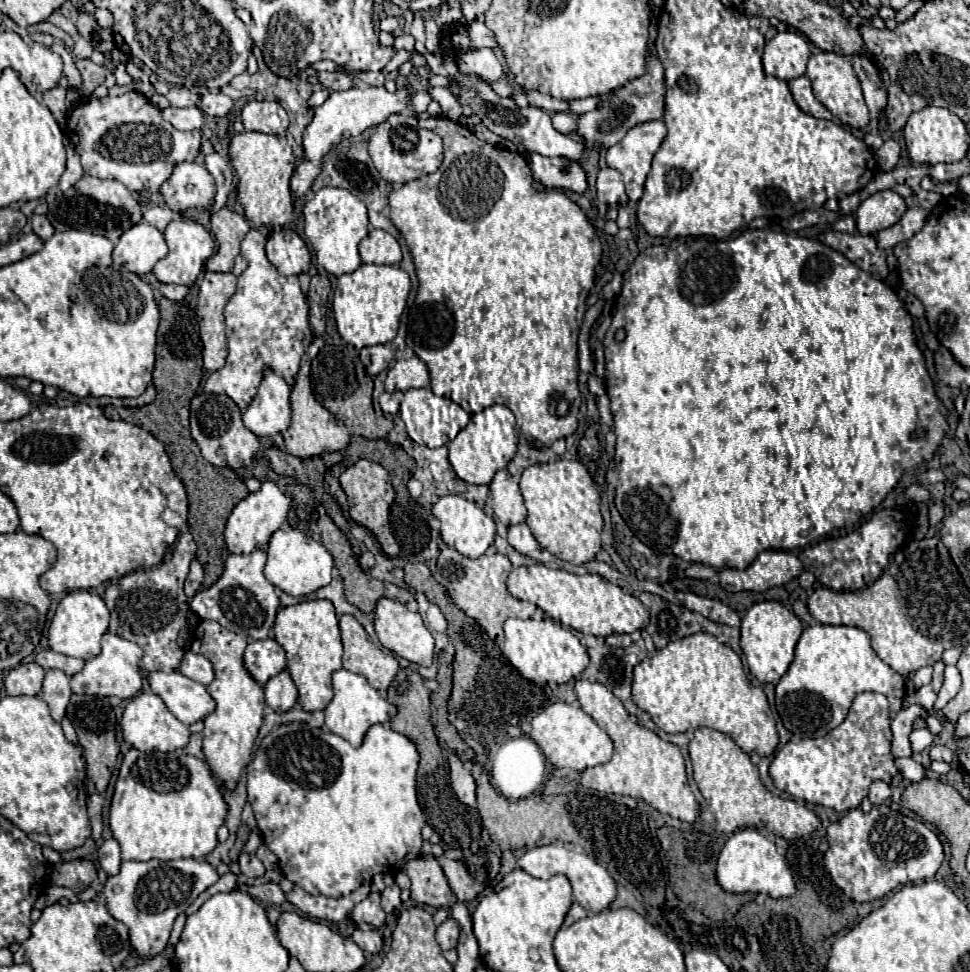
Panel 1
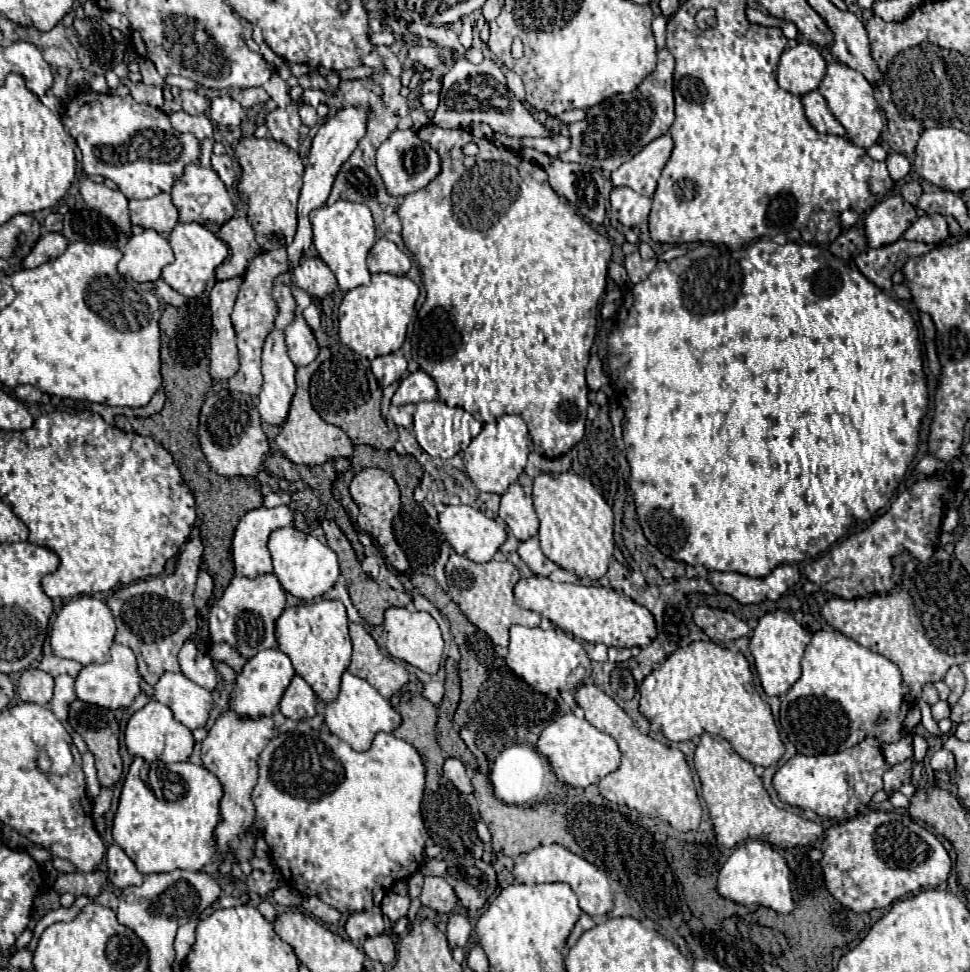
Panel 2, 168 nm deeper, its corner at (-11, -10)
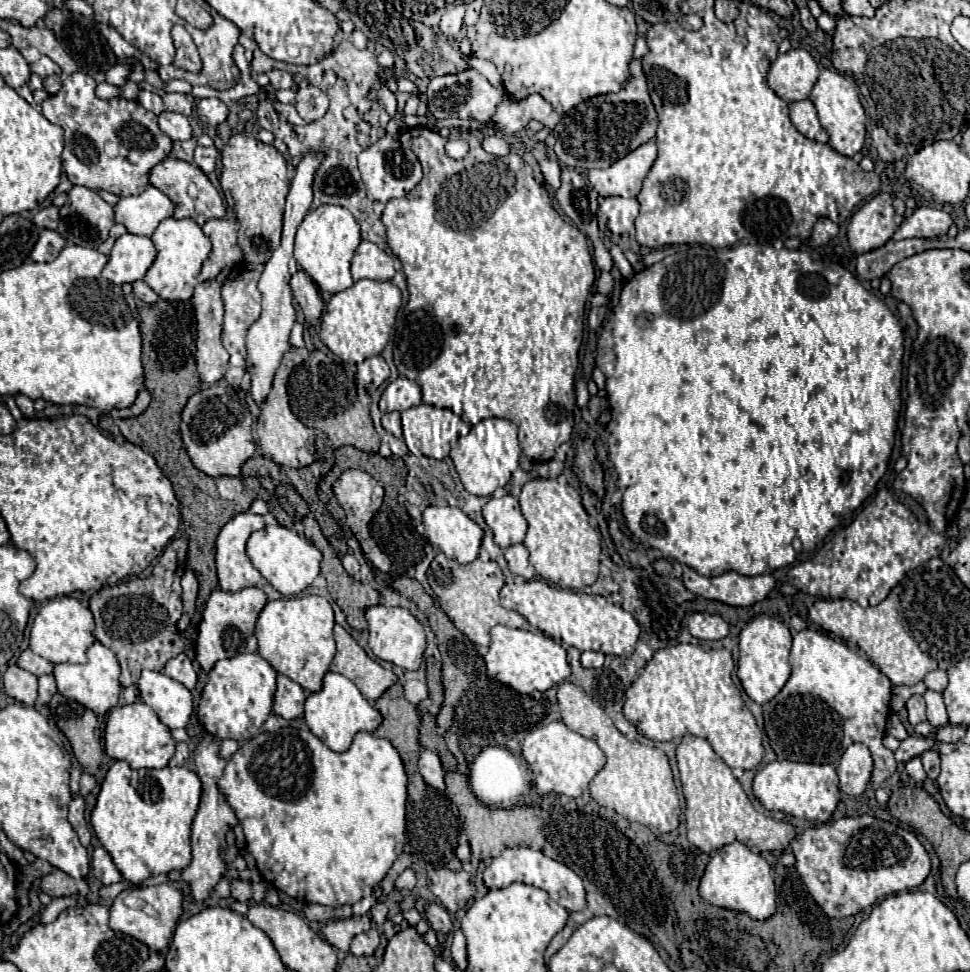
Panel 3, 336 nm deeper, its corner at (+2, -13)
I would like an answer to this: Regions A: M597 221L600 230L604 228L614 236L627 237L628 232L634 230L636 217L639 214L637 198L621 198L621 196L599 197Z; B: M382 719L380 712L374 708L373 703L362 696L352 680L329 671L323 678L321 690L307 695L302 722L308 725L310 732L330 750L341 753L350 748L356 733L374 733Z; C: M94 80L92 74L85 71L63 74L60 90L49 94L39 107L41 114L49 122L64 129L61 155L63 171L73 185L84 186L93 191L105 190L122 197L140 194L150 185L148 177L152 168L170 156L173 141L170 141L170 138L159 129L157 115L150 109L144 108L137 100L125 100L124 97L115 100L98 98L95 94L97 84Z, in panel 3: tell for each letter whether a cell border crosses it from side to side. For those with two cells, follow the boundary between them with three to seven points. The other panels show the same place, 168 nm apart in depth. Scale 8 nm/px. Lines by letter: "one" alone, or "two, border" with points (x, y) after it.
A: one
B: one
C: one

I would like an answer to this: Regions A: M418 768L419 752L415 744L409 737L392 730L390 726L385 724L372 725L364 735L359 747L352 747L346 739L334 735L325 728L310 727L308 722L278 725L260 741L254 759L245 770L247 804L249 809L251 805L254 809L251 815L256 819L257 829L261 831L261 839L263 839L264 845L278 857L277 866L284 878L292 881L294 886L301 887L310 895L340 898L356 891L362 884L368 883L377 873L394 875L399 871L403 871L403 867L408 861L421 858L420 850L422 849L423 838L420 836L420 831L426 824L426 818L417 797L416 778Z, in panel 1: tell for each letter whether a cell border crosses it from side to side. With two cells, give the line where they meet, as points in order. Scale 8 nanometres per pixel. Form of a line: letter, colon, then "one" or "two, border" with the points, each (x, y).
A: one

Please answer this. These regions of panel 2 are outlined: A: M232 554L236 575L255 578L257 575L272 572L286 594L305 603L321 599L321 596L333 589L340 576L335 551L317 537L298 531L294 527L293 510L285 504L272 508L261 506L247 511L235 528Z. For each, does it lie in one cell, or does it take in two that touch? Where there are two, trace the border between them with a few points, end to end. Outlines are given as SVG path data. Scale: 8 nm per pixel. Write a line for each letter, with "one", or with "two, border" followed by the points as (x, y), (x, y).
A: two, border (293, 526), (282, 526), (268, 537), (267, 547), (273, 571)

